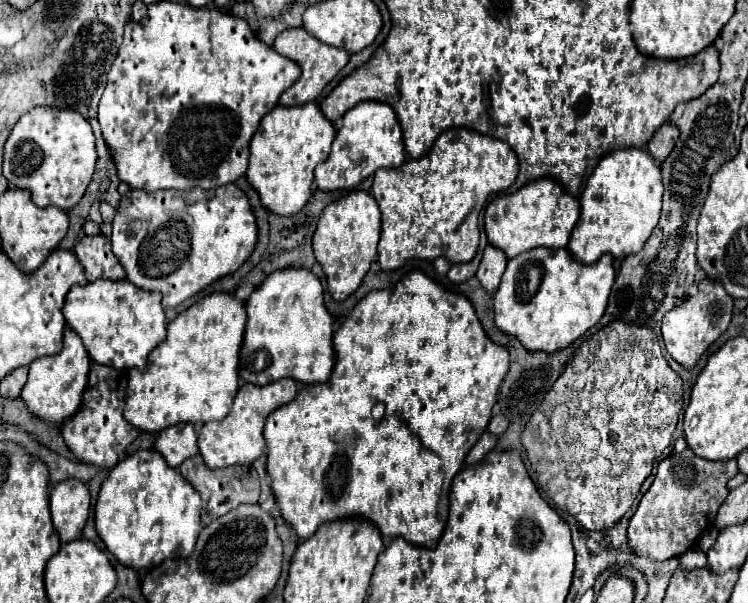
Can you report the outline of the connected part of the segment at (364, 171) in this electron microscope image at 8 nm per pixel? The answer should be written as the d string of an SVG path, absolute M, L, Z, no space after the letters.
M362 102L348 110L338 128L330 156L316 168L320 190L352 190L378 168L398 168L406 160L398 116L384 102Z

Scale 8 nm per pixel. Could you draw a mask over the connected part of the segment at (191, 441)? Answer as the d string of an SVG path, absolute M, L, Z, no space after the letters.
M174 424L164 432L158 432L154 448L172 468L180 466L186 458L198 454L198 436L194 424Z

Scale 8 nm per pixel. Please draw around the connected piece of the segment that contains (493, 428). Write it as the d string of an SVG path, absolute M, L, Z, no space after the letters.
M496 414L488 424L488 432L496 434L496 436L500 436L506 428L508 428L508 418L504 414Z

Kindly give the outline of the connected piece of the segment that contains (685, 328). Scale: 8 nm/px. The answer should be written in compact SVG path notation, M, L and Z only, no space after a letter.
M704 278L698 284L698 294L686 298L680 306L676 306L664 316L662 320L664 346L678 364L682 364L684 368L692 368L698 362L698 358L710 348L710 344L718 340L720 334L726 332L730 318L732 318L732 298L718 280Z

